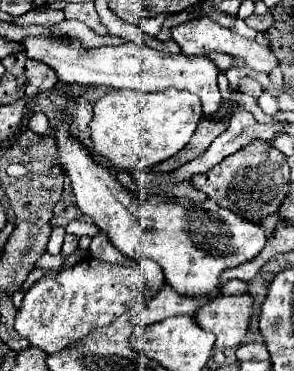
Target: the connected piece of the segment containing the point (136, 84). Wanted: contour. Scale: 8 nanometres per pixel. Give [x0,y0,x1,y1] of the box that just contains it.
[20,35,220,117]

